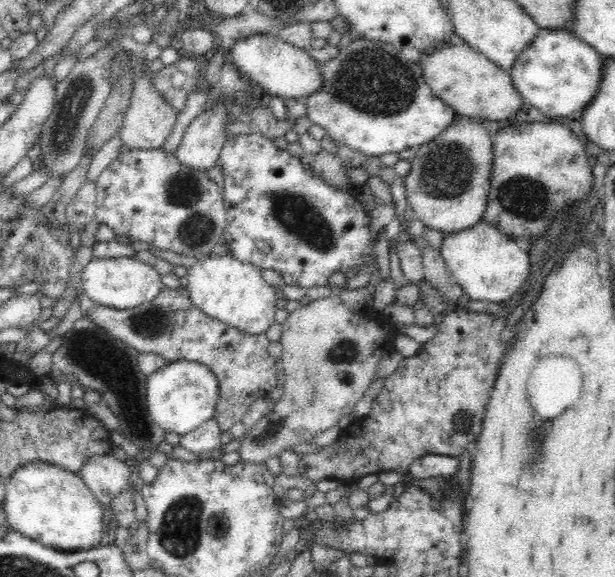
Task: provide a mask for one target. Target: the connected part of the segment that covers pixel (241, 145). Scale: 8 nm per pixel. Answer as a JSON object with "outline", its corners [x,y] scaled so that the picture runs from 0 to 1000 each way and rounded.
{"outline":[[[415,227],[403,236],[374,236],[358,262],[353,284],[361,289],[363,357],[369,371],[361,419],[371,425],[380,447],[410,456],[426,468],[450,468],[463,492],[498,501],[533,492],[537,475],[546,468],[556,468],[567,478],[592,463],[605,438],[598,400],[602,381],[592,373],[574,331],[543,329],[530,322],[507,291],[491,291],[488,272],[468,269],[465,258],[450,256],[439,239]]]}

